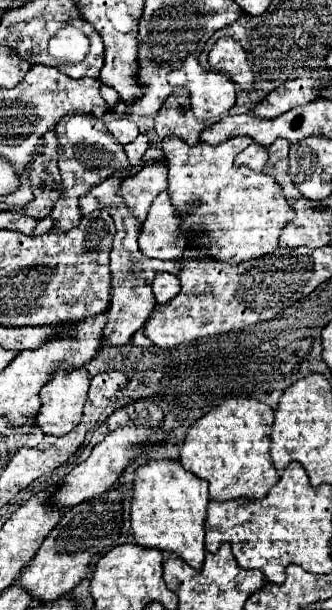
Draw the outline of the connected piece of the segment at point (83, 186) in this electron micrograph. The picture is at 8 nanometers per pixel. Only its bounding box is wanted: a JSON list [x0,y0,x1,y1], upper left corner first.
[51,114,127,230]

